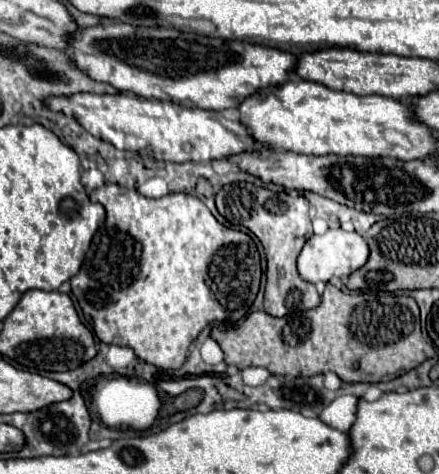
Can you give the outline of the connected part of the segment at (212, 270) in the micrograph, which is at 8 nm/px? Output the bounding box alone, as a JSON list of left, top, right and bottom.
[70,165,262,370]

